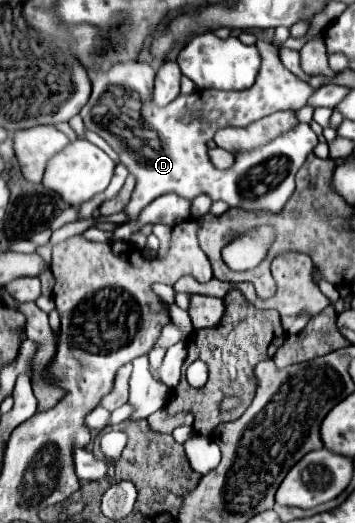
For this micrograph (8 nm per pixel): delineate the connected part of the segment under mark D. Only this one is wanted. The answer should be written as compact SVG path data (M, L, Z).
M257 41L257 47L263 63L255 84L249 89L195 90L191 95L179 95L163 109L151 101L155 71L147 63L117 63L107 73L89 73L93 93L81 109L81 117L87 129L99 133L119 153L121 163L137 179L133 197L125 207L129 219L135 219L145 205L165 193L177 193L189 201L203 193L209 195L211 201L225 201L229 207L279 213L295 191L295 175L307 155L314 152L319 158L329 157L328 144L319 142L317 145L317 137L309 124L299 123L289 133L279 135L259 149L233 153L235 163L225 171L215 169L209 163L207 142L213 139L217 129L245 127L277 111L301 109L313 93L313 87L297 79L281 65L279 51L275 47L271 55L271 43Z

